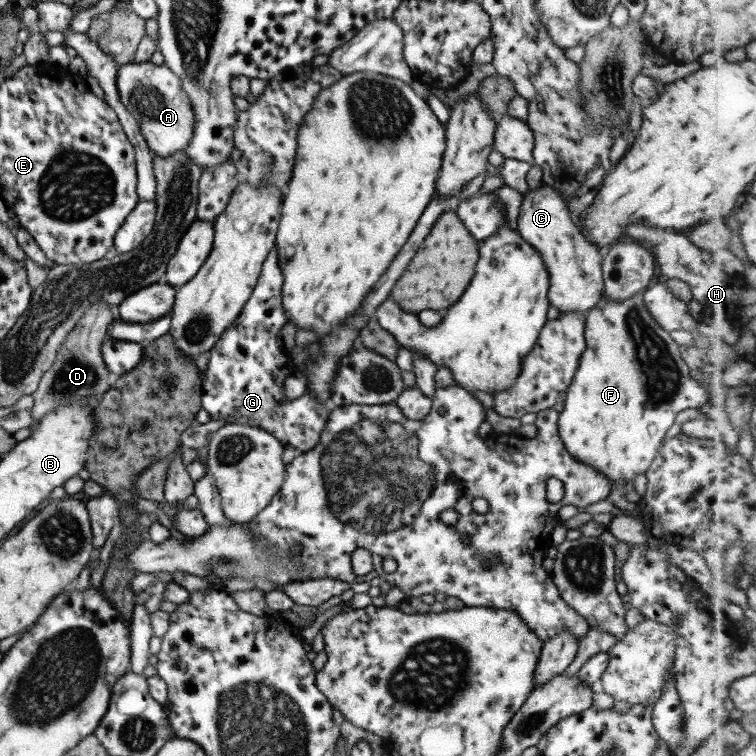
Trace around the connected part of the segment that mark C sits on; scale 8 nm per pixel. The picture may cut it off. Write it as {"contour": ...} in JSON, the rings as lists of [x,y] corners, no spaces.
{"contour":[[[541,183],[534,190],[522,193],[516,229],[543,259],[549,275],[548,302],[561,313],[585,313],[602,295],[602,253],[585,240],[580,228],[571,222],[567,209],[566,202],[556,190]]]}

